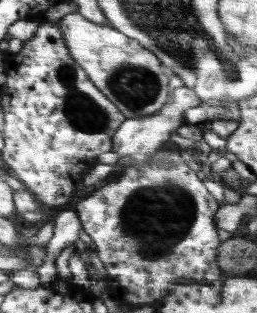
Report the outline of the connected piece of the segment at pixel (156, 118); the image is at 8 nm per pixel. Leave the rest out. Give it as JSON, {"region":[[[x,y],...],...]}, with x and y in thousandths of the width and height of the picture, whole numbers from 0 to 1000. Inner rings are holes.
{"region":[[[720,272],[673,284],[669,316],[638,332],[607,367],[572,371],[564,377],[498,377],[482,396],[451,419],[440,435],[447,466],[440,486],[455,486],[467,498],[514,498],[518,505],[580,505],[611,486],[611,473],[650,447],[650,435],[673,415],[716,412],[728,403],[728,361],[739,348],[759,348],[778,332],[778,313],[747,284]]]}

